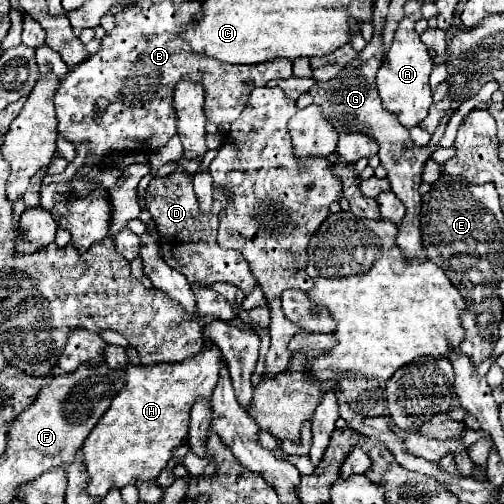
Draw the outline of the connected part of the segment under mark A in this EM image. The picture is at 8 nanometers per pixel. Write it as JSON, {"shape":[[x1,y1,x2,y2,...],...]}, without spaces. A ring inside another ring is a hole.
{"shape":[[421,11,414,13,410,17,404,17,399,22,399,29,395,33,395,41,387,51,387,61,377,73,377,89,383,99,383,105,389,113,397,115,399,123,407,129,417,127,429,111,429,105,433,103,431,99,431,89,429,89,429,75,431,75,431,57,427,53,427,47,421,43,417,31,414,29,416,21,422,18]]}

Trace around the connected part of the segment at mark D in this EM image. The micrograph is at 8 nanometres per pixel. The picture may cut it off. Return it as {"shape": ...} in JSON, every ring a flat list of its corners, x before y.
{"shape":[[177,169,171,175,155,177,149,183,147,195,145,195,145,205,147,205,147,211,151,213,151,217,155,219,159,235,165,235,159,239,161,257,173,269,183,273,189,283,197,281,203,285,211,285,217,281,229,281,229,283,237,285,243,293,247,293,247,289,251,289,251,285,255,285,257,281,255,281,255,275,249,271,245,257,239,251,221,249,215,241,217,227,219,227,219,215,227,207,227,201,223,197,225,191,227,189,213,189,213,197,215,197,213,209,209,213,203,213,197,205,191,173]]}

